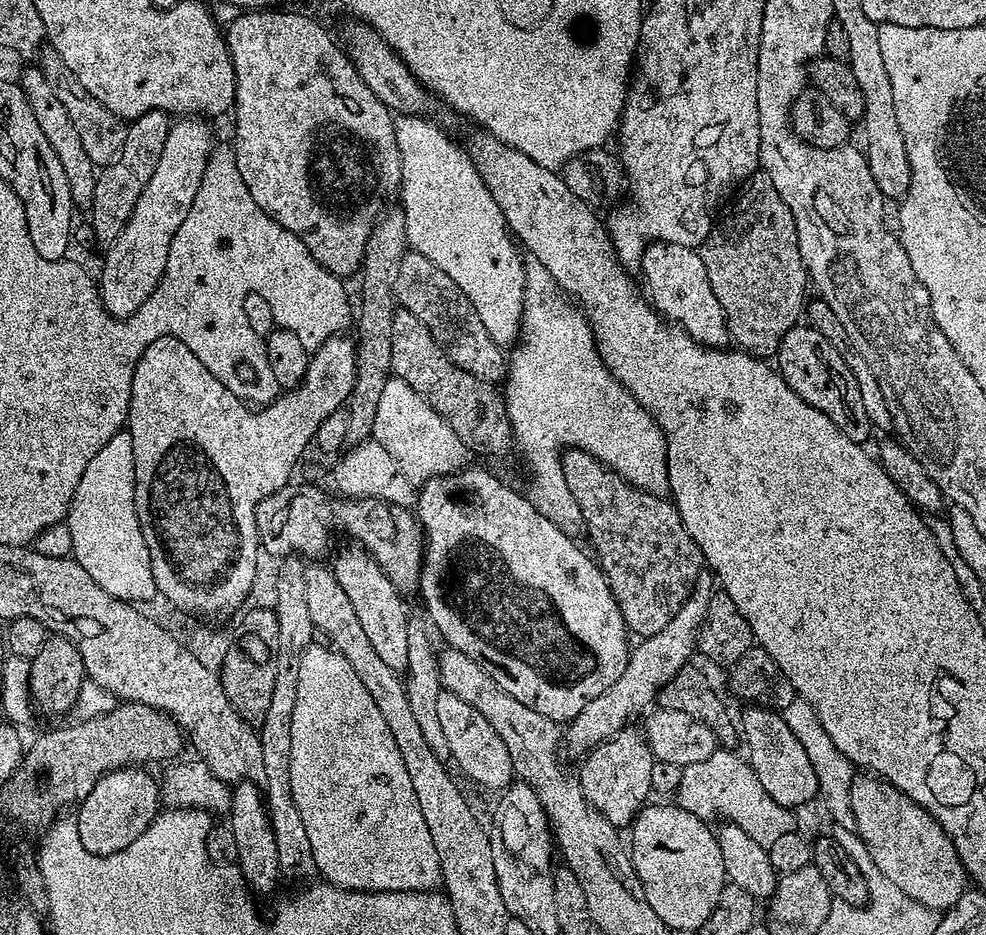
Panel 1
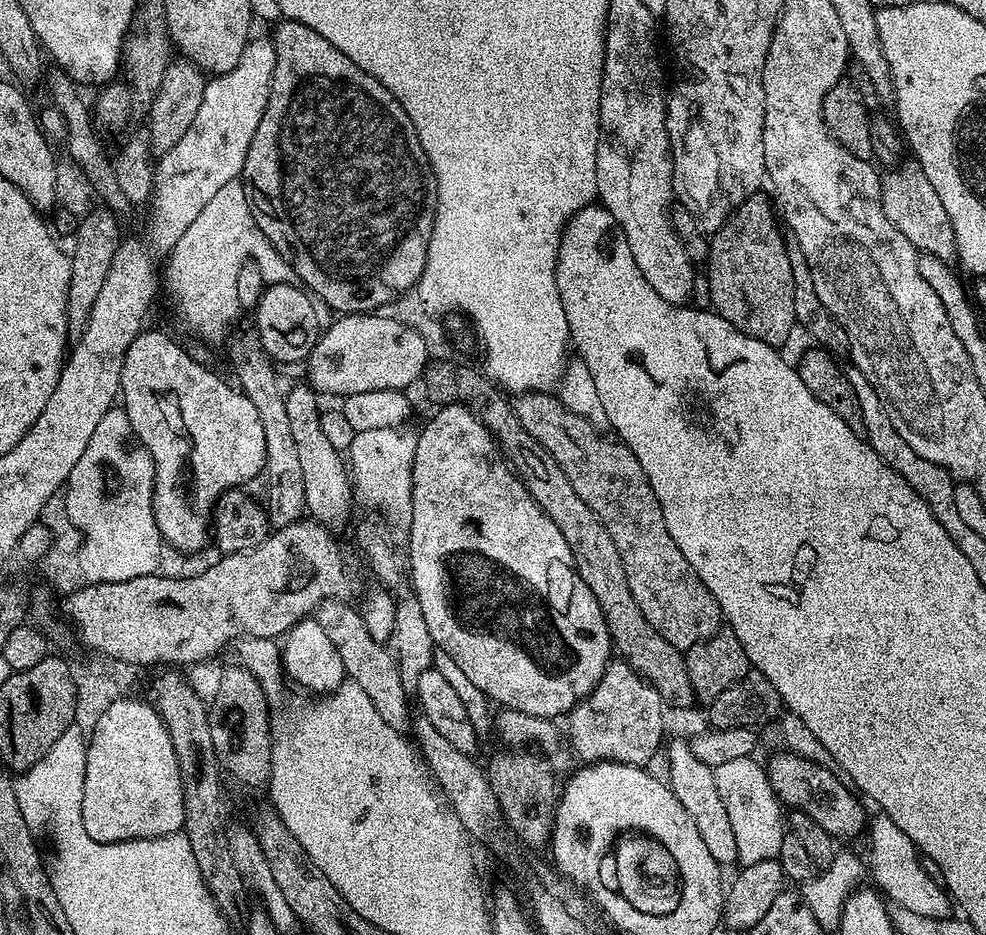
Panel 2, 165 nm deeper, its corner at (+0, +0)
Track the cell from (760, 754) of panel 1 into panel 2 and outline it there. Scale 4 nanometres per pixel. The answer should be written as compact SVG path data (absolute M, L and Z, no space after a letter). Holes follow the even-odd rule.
M781 750L766 760L766 771L770 786L785 809L805 812L837 841L848 840L865 831L863 806L856 801L853 789L831 767L814 763L796 752Z

